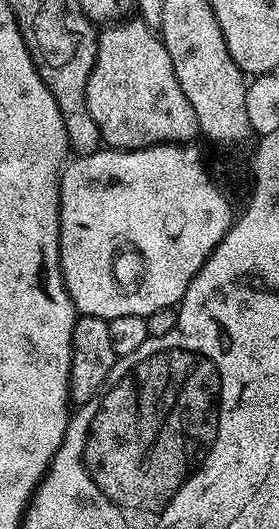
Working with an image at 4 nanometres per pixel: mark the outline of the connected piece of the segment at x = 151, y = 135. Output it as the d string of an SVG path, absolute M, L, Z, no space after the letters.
M124 17L109 22L105 27L108 28L96 36L96 60L86 81L86 109L90 109L90 117L94 117L94 125L98 125L103 146L135 151L138 147L151 147L157 143L187 143L195 140L200 130L198 117L194 117L194 109L190 101L186 101L182 85L178 85L174 61L170 61L170 53L166 53L163 39L139 17Z

